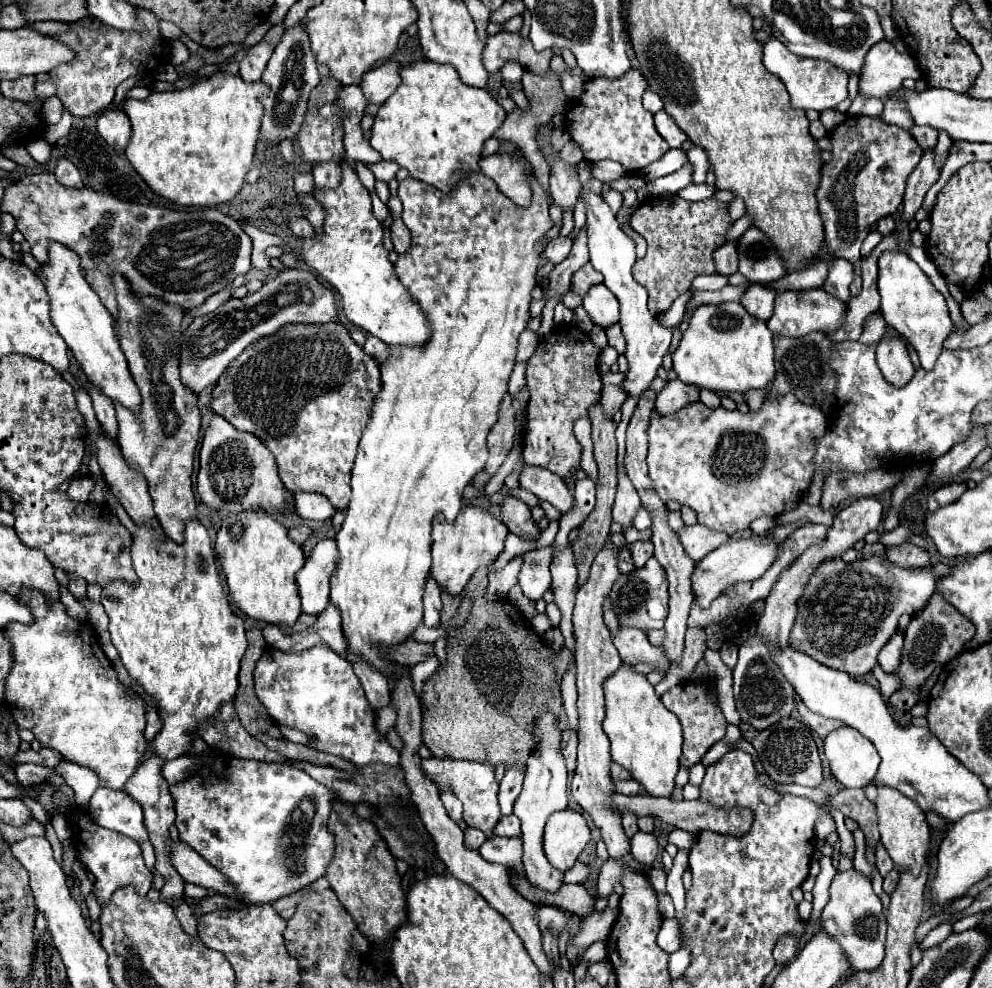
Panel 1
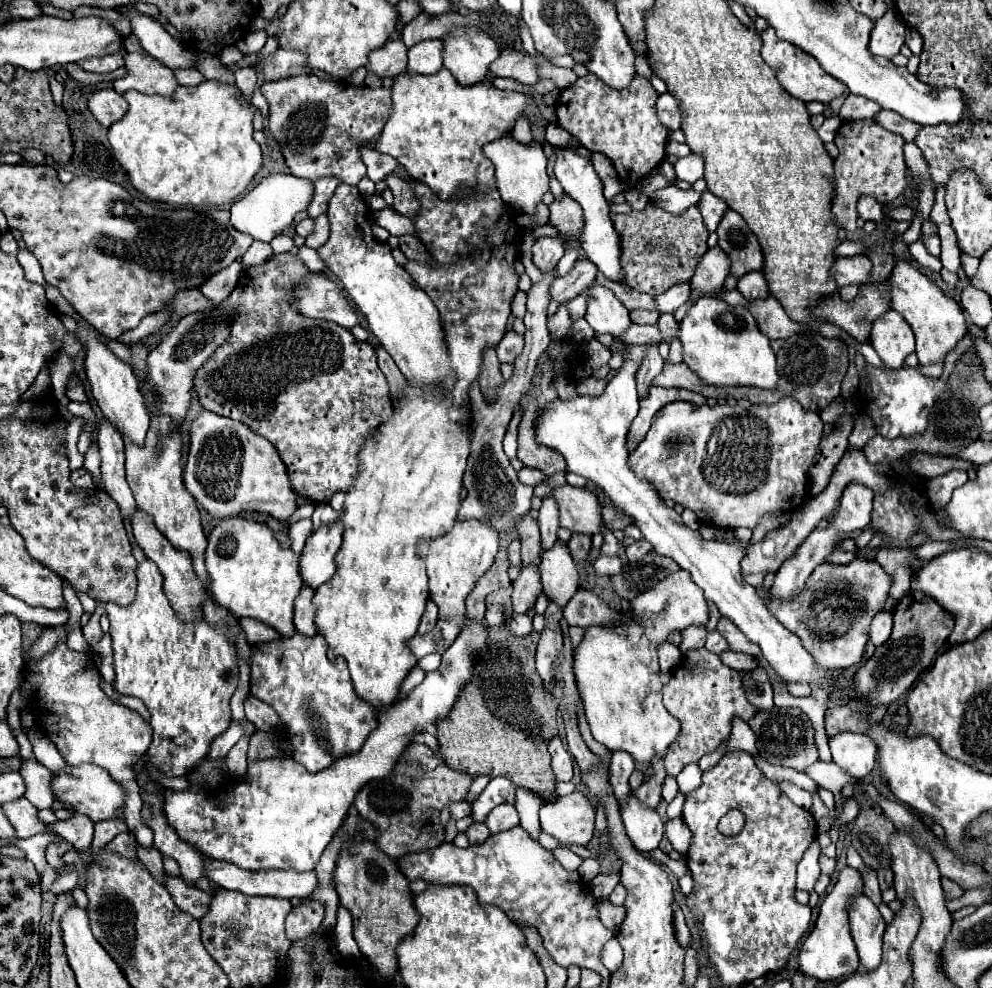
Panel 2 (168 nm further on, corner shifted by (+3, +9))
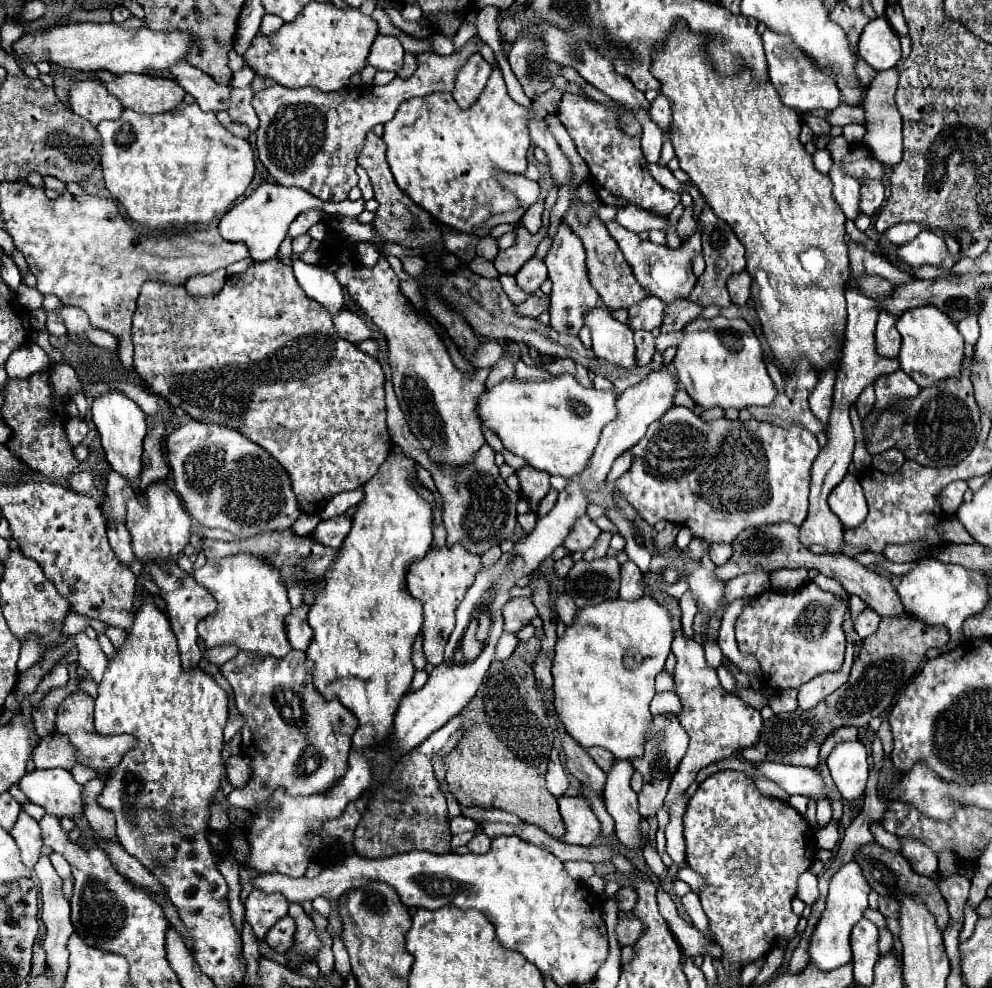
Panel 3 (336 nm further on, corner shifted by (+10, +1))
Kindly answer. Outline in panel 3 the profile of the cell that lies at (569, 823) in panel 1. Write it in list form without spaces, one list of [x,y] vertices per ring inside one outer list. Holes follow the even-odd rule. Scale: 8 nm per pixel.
[[[563,795],[557,801],[559,801],[561,817],[567,827],[563,841],[571,843],[571,845],[591,845],[601,833],[601,823],[599,823],[597,815],[593,813],[587,797]]]

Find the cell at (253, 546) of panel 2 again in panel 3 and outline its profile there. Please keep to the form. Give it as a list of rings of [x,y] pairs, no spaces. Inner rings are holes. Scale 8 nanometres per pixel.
[[[233,555],[225,559],[213,559],[201,569],[193,571],[193,577],[209,589],[217,601],[217,611],[203,619],[197,627],[199,637],[209,649],[219,645],[237,645],[239,651],[259,657],[285,657],[293,647],[287,643],[285,617],[291,611],[287,591],[281,583],[281,575],[255,555]]]

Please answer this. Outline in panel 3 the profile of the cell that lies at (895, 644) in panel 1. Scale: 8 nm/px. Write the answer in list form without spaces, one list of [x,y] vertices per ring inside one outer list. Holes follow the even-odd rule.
[[[865,609],[865,611],[855,619],[855,631],[861,635],[861,639],[865,639],[865,637],[869,637],[869,635],[873,635],[873,633],[877,631],[879,621],[881,621],[881,617],[879,617],[875,611]]]

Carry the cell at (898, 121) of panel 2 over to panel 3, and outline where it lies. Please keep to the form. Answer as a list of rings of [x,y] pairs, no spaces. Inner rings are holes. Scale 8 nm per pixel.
[[[839,105],[837,109],[833,109],[825,121],[829,125],[849,125],[849,123],[859,123],[859,125],[865,125],[865,113],[863,113],[863,107],[849,107],[849,105]]]

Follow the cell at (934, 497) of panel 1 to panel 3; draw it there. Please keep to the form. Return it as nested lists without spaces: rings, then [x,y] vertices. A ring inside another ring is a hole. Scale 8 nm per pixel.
[[[953,481],[939,493],[939,503],[947,515],[953,515],[957,507],[963,503],[963,495],[967,491],[965,481]]]

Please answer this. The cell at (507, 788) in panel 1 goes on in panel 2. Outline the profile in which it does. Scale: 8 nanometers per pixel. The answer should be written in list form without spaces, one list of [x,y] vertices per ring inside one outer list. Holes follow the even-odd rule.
[[[506,775],[490,779],[488,787],[480,793],[476,803],[472,803],[474,821],[484,821],[486,815],[500,803],[514,803],[514,791],[516,787]]]

